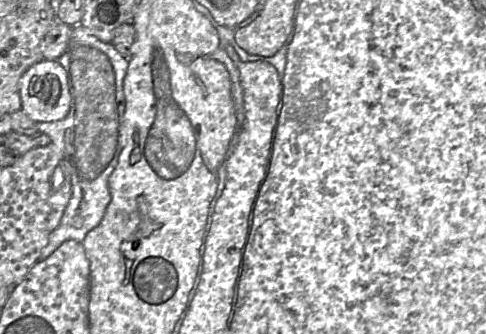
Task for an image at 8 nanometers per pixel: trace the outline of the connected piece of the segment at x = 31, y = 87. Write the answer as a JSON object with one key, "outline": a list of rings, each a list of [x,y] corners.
{"outline":[[[43,59],[29,67],[19,79],[21,109],[35,122],[63,119],[69,112],[71,97],[67,74],[57,60]]]}

